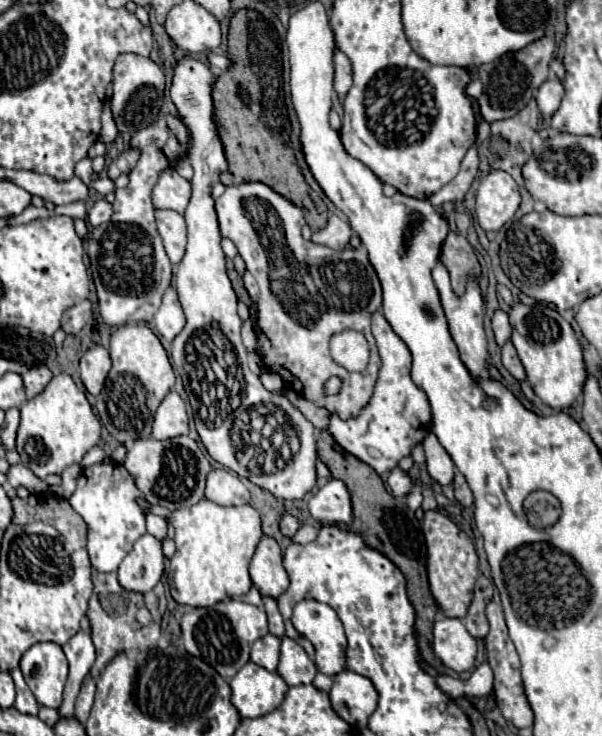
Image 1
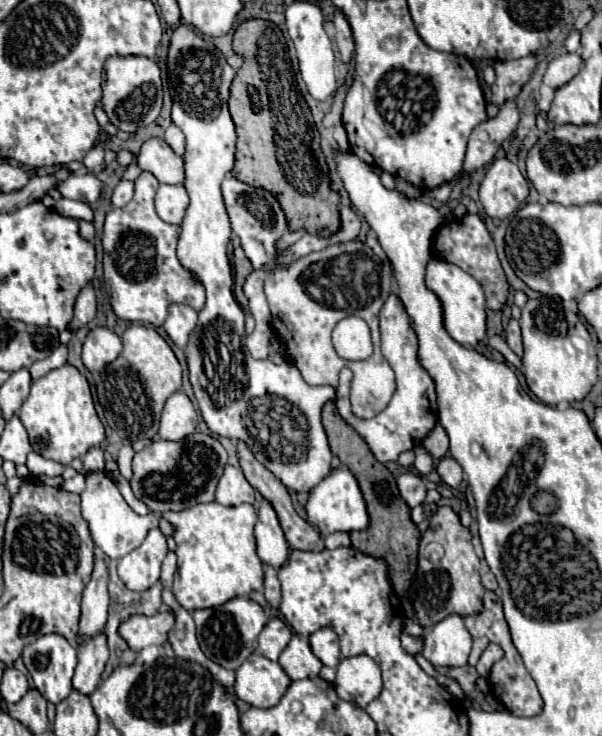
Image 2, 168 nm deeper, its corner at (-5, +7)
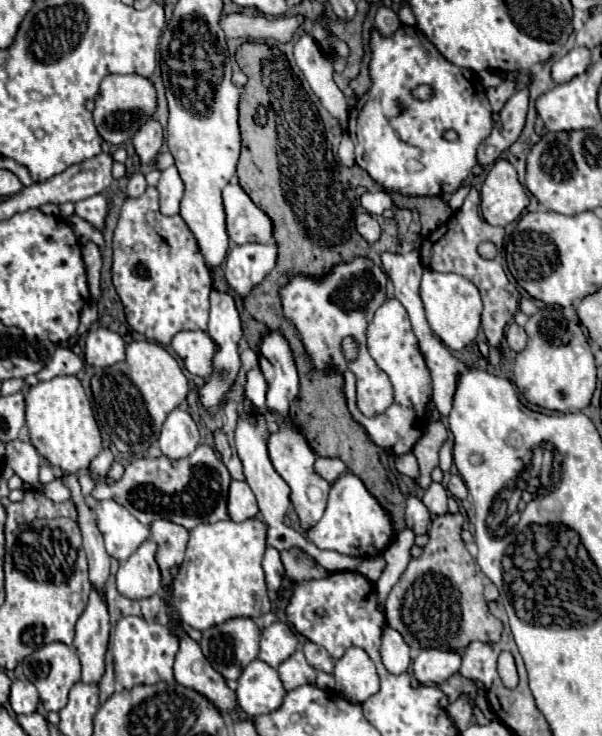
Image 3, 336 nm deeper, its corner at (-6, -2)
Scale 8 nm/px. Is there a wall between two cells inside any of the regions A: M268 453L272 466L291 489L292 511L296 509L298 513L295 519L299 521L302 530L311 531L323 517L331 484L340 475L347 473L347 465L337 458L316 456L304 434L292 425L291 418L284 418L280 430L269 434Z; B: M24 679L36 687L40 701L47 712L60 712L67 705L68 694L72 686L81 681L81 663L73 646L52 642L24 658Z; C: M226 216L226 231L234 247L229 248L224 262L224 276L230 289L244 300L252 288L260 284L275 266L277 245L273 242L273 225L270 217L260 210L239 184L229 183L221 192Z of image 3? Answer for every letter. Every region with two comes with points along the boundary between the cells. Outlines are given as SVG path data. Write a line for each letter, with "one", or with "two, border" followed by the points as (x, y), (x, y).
A: two, border (317, 456), (313, 462), (313, 467), (330, 484)
B: one
C: two, border (272, 242), (243, 242), (241, 244), (234, 244)

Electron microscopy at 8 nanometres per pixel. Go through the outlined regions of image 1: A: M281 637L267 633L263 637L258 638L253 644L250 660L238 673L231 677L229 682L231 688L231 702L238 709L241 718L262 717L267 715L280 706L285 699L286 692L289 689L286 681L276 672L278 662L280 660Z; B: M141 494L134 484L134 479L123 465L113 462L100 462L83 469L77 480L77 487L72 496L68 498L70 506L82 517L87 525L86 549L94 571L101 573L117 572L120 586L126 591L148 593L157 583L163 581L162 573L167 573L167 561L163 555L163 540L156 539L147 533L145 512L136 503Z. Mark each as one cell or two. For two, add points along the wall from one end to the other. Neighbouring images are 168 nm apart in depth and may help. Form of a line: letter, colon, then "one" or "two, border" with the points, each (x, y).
A: two, border (251, 661), (263, 666), (275, 672)
B: two, border (146, 532), (132, 545), (131, 551), (119, 563), (117, 571)

